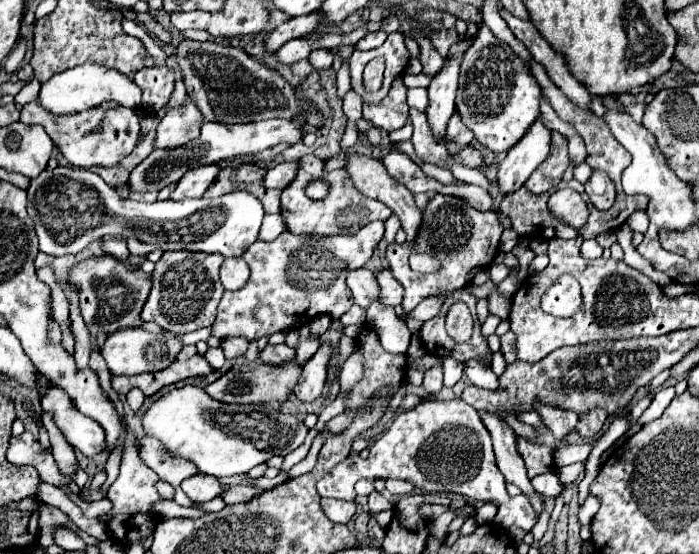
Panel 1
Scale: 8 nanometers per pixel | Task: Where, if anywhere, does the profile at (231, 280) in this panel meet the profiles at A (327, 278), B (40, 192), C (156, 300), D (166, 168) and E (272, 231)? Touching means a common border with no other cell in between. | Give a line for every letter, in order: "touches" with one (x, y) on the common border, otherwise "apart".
A: touches (248, 277)
B: touches (233, 256)
C: touches (219, 276)
D: apart
E: apart

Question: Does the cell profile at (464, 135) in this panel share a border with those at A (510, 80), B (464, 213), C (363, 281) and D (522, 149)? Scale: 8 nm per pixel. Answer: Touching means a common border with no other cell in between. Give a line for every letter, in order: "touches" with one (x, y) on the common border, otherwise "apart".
A: touches (465, 123)
B: apart
C: apart
D: apart

